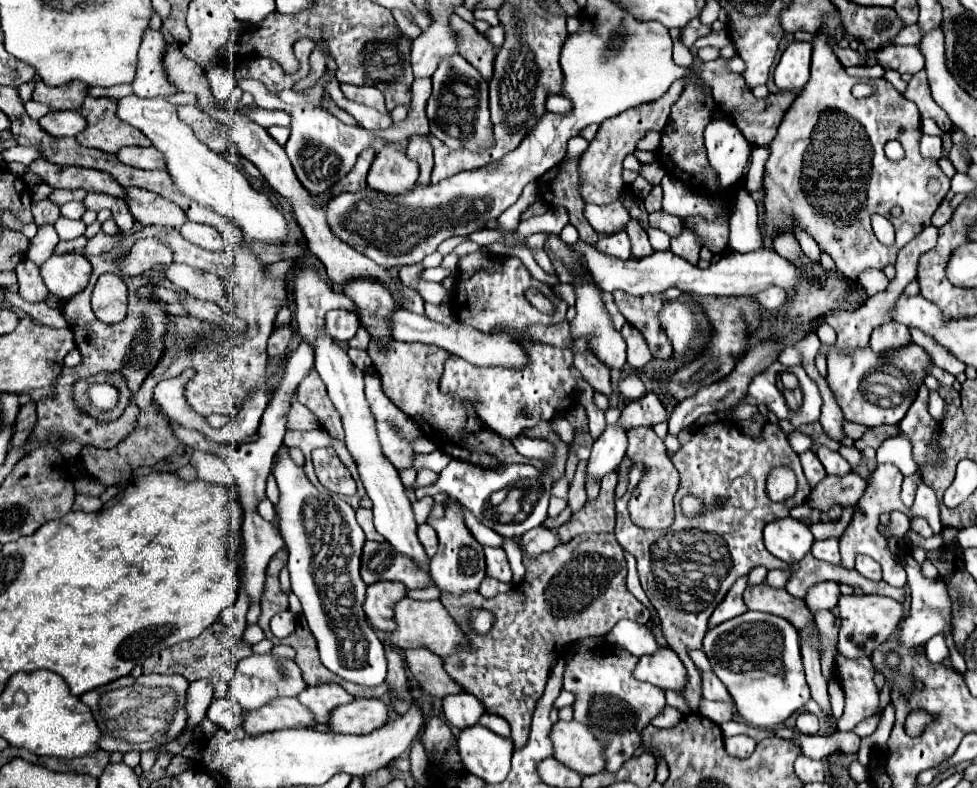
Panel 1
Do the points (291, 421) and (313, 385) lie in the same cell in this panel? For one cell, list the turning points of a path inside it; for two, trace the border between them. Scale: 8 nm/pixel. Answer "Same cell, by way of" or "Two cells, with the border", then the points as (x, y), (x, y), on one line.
Two cells, with the border (294, 399), (302, 403), (302, 405), (305, 405), (317, 417), (319, 428)

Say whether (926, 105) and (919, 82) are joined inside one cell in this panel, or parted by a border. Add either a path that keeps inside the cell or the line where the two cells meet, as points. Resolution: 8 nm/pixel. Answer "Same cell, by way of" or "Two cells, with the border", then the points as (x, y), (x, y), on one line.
Same cell, by way of (922, 94)

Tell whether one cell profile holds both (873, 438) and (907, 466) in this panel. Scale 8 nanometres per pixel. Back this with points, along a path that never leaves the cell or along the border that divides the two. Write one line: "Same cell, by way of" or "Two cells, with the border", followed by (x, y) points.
Two cells, with the border (877, 449), (886, 439), (896, 437), (899, 434)

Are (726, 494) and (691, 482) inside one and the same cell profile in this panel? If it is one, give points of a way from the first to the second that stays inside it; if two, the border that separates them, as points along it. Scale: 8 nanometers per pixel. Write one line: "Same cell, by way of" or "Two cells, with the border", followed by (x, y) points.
Same cell, by way of (708, 487)

